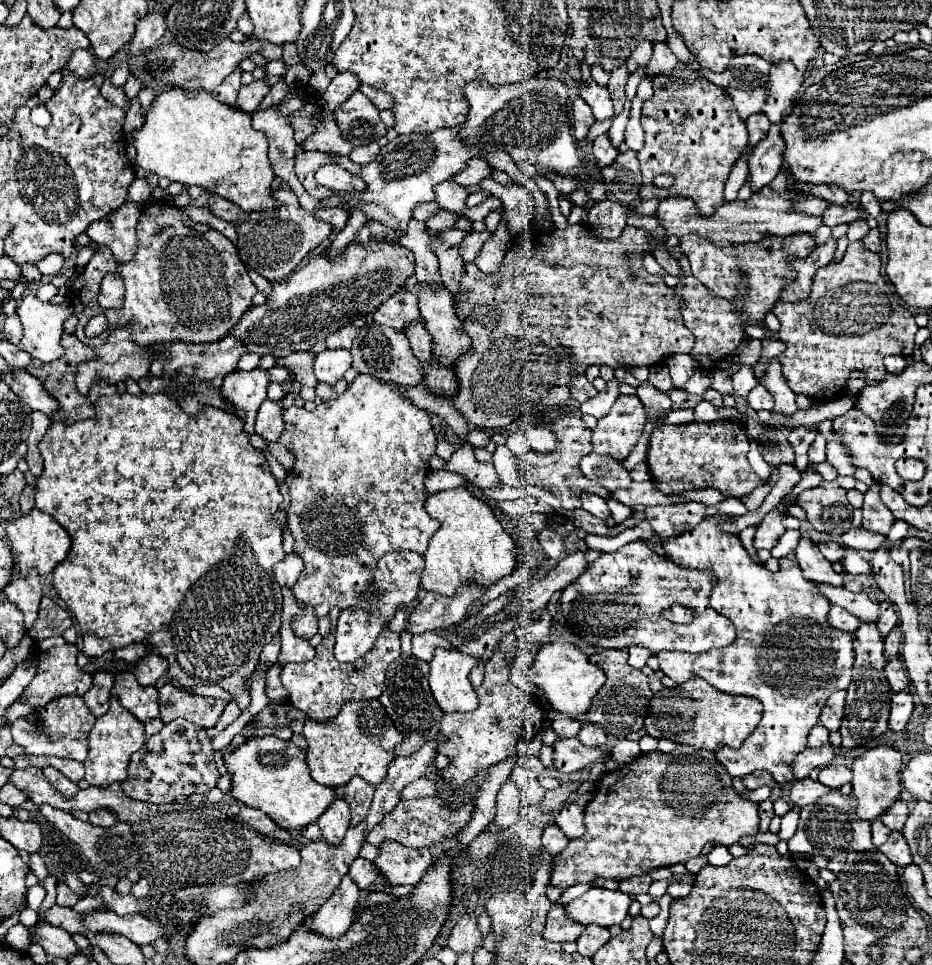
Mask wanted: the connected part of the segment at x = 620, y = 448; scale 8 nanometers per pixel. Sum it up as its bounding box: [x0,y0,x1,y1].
[592,395,648,463]

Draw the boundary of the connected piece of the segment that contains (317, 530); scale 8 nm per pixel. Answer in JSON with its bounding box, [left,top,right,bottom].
[276,375,440,615]

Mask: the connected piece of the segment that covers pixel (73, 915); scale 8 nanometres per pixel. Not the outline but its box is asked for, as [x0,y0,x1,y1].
[38,905,80,933]

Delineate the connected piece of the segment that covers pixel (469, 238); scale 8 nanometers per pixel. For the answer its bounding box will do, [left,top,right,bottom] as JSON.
[458,231,490,263]

